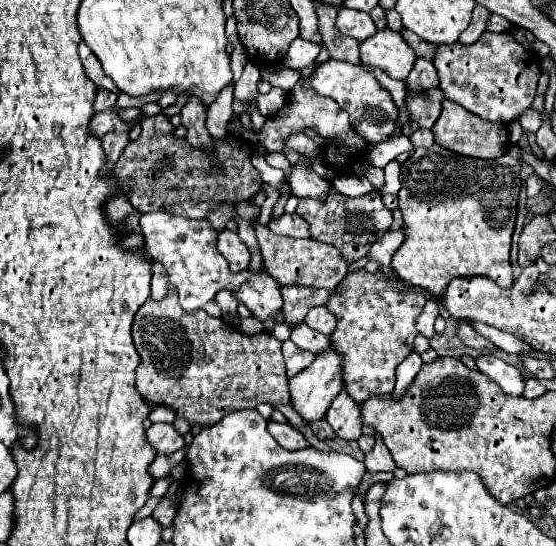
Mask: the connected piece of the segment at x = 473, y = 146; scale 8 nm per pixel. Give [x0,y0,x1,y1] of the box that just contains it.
[432,99,508,159]

